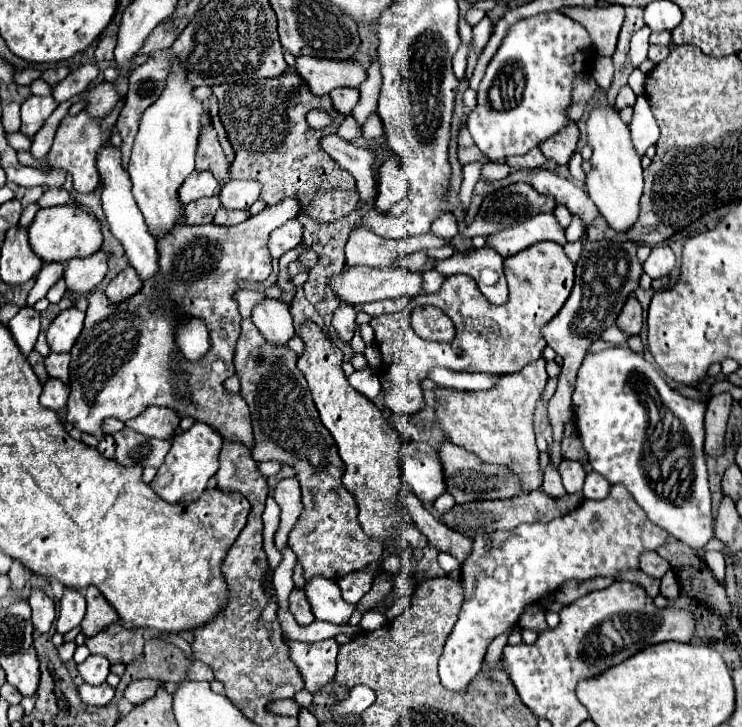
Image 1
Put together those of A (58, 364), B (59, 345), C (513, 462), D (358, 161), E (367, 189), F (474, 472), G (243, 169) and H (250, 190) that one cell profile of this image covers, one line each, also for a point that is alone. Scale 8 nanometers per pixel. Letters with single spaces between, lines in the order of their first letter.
A
B
C
D E
F
G
H

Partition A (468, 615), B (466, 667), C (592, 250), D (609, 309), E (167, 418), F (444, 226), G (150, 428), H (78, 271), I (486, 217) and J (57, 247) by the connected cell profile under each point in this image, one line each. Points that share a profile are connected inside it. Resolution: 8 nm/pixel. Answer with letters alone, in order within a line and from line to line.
A B
C D
E G
F
H
I
J

